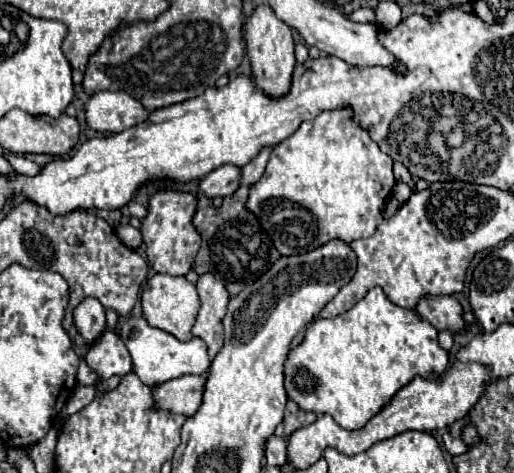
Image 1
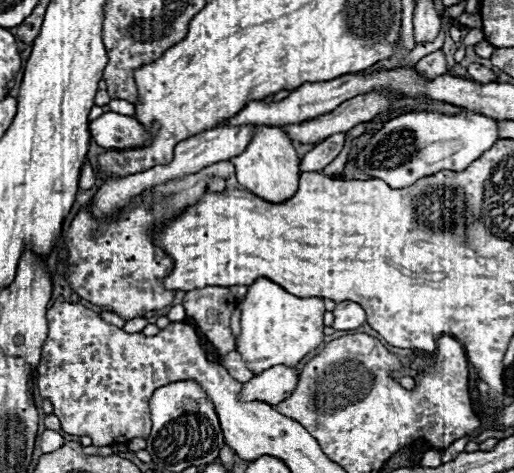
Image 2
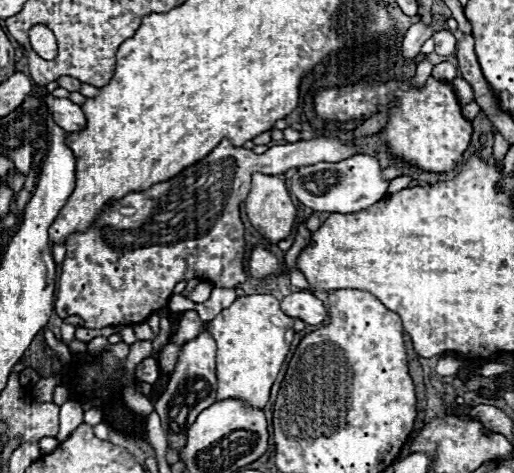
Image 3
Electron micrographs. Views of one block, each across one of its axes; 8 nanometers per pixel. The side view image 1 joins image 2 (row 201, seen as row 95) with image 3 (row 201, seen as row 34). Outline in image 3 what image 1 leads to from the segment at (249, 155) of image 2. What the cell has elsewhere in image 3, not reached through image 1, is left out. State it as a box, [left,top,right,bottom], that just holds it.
[244,174,296,242]

